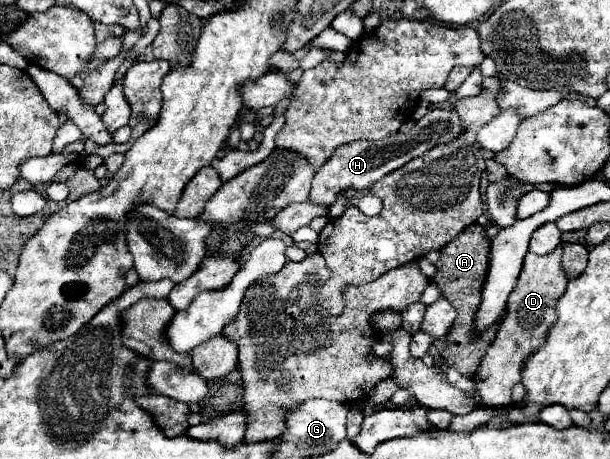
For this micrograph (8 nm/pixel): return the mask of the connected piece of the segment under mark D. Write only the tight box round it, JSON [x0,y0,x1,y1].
[471,245,567,407]

